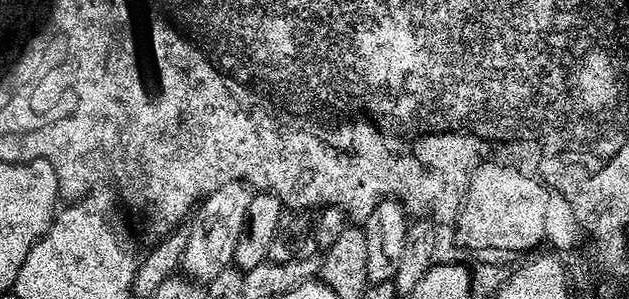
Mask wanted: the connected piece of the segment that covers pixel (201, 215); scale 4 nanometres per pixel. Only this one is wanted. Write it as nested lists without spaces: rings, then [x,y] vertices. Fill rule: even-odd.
[[[232,180],[219,186],[219,190],[206,196],[197,205],[191,216],[193,225],[188,225],[187,228],[189,233],[187,250],[183,250],[181,259],[184,275],[198,282],[208,282],[224,268],[233,264],[235,242],[239,242],[239,234],[247,218],[247,206],[253,195],[248,184],[240,180]]]

